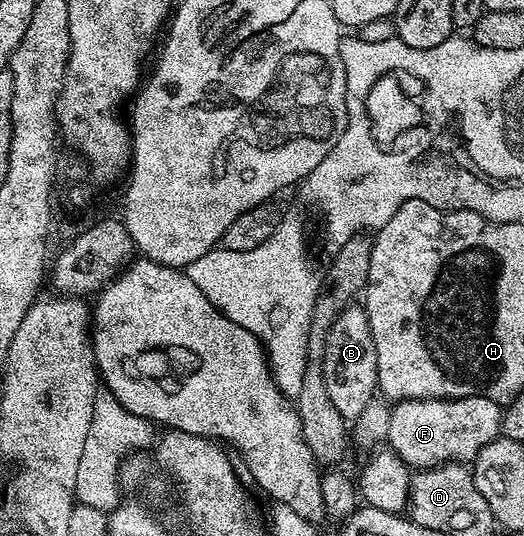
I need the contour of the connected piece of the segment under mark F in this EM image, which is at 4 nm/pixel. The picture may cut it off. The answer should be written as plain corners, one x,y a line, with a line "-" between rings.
477,395
465,399
402,399
392,407
390,433
386,443
412,469
438,467
449,461
471,461
490,441
500,435
501,414
501,404

